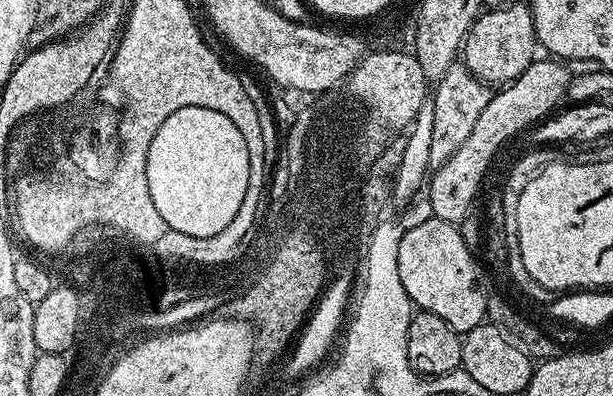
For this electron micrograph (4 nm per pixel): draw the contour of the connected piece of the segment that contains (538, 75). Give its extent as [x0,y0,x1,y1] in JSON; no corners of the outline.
[428,59,571,216]

